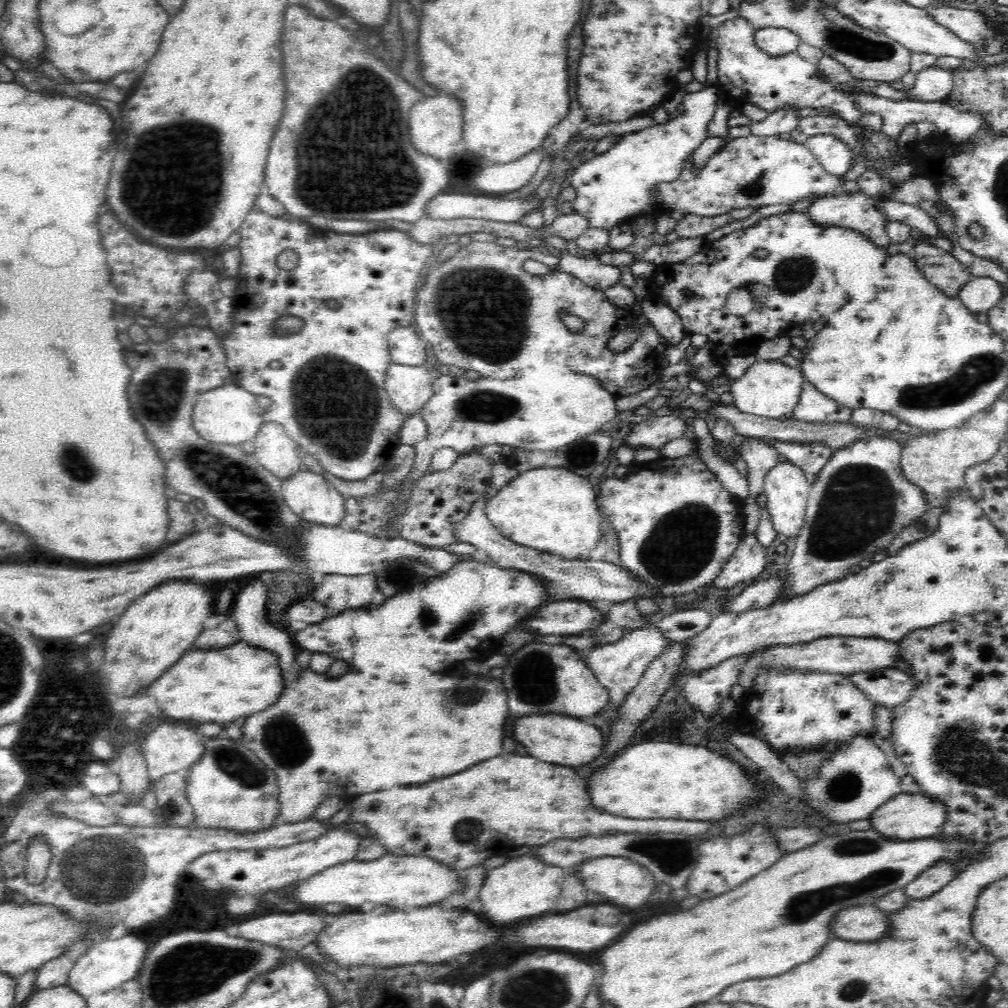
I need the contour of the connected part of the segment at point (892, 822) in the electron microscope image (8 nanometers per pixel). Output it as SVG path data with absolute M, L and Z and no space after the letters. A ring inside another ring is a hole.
M904 792L882 804L870 817L871 828L892 840L920 840L933 837L947 822L947 809L940 802L931 801L924 794Z

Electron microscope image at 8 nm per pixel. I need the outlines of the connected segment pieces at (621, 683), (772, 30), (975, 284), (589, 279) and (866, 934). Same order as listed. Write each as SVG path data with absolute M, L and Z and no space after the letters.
M650 625L649 627L626 631L617 642L600 644L590 648L590 650L580 650L578 653L586 661L586 665L594 671L598 681L606 687L609 700L614 705L622 705L626 695L638 684L646 672L647 666L650 666L650 662L662 654L671 643L674 642L662 637L662 632L658 627Z
M767 26L754 33L754 41L758 49L772 56L793 53L801 43L801 38L787 28Z
M973 277L958 298L973 313L986 313L1003 298L1002 285L990 277Z
M552 236L545 238L546 243L552 244L561 251L557 270L567 272L579 278L583 283L596 288L598 291L605 291L606 288L618 284L622 271L617 266L603 264L598 258L584 256L578 257L566 250L566 240Z
M874 904L843 909L830 924L833 936L849 941L880 940L888 936L890 923Z

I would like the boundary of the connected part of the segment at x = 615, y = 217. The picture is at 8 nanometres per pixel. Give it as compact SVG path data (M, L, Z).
M717 85L705 86L701 91L690 92L685 94L681 103L684 105L684 112L672 120L663 124L656 124L652 127L644 128L621 136L621 139L602 154L596 154L591 160L580 158L577 162L578 167L573 168L571 184L577 190L577 198L573 200L573 212L580 213L588 219L589 226L594 228L606 228L620 224L633 224L633 216L653 208L654 194L656 186L664 182L675 181L684 168L684 162L688 160L702 144L703 140L708 138L708 124L716 112L717 101L721 96Z

